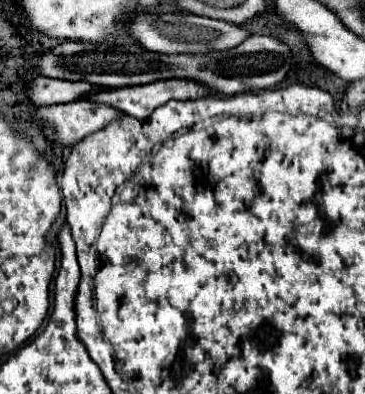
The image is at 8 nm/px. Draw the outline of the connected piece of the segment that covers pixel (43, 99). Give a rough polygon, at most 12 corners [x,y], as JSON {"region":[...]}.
{"region":[[38,77],[28,85],[36,105],[72,103],[104,87]]}

